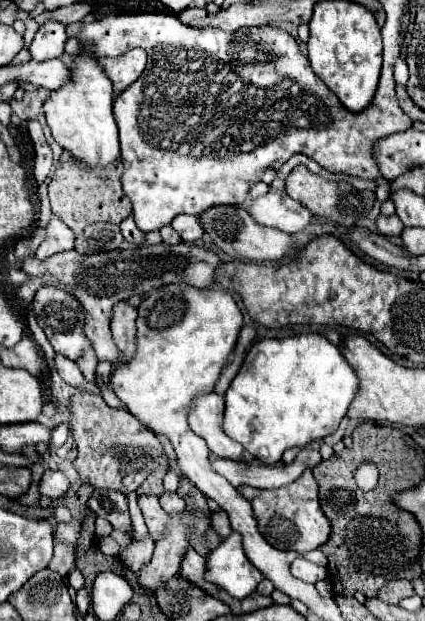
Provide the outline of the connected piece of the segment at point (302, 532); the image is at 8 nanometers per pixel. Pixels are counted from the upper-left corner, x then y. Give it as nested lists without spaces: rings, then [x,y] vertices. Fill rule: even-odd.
[[[312,469],[304,471],[294,483],[284,485],[280,489],[256,489],[256,487],[242,485],[238,491],[242,497],[246,497],[252,503],[254,517],[258,521],[258,531],[272,547],[284,551],[308,553],[328,541],[330,523],[320,507],[318,483],[312,475]]]

